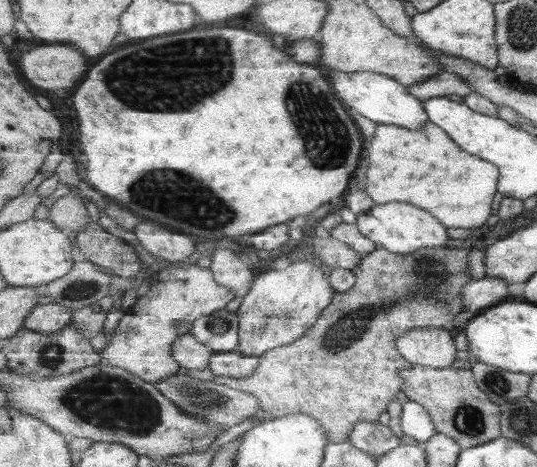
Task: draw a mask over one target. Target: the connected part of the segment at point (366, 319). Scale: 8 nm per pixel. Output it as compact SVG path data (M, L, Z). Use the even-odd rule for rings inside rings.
M427 247L416 253L402 255L392 253L386 248L379 248L372 251L372 253L364 254L361 262L352 270L352 272L356 277L355 284L345 292L335 292L335 297L332 300L331 305L323 311L319 321L316 322L316 327L311 327L311 329L300 339L297 339L295 343L276 347L276 349L268 351L267 354L262 355L260 357L259 369L251 376L236 379L232 376L214 375L213 381L255 395L260 400L262 412L269 413L273 418L283 418L286 415L294 415L298 413L311 415L314 419L318 419L325 427L329 443L344 443L350 441L354 426L359 421L380 421L382 413L388 411L389 403L396 400L396 395L400 395L400 391L403 391L403 379L400 377L398 371L400 371L400 369L410 369L414 366L414 364L401 357L400 351L398 350L399 337L416 328L446 328L452 326L455 324L454 319L465 310L466 303L463 302L463 287L472 281L470 273L468 273L468 251L464 251L464 249L456 251L456 249L448 249L448 247L440 247L440 249L436 249L436 247L428 249Z

